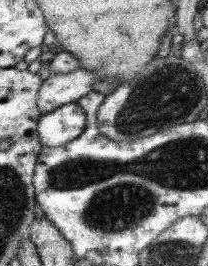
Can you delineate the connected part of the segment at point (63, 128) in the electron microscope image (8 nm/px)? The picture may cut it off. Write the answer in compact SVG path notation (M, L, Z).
M75 103L65 104L40 117L39 136L44 147L63 146L85 131L86 117Z

